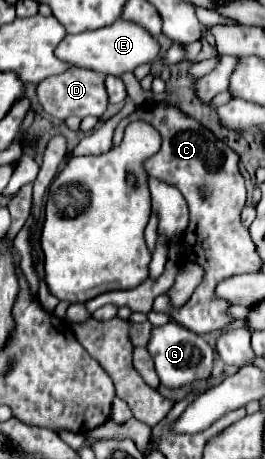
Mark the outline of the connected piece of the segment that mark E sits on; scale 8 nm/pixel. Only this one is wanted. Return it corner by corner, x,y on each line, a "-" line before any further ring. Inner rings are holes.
118,19
112,25
86,31
80,35
66,35
64,41
56,47
56,57
74,65
92,71
100,71
104,75
122,75
124,71
134,71
142,63
152,63
160,51
158,41
144,31
140,25

